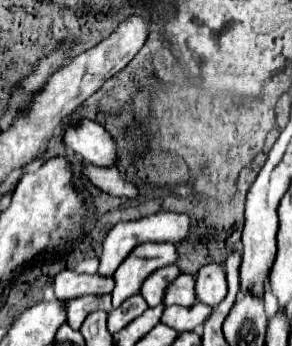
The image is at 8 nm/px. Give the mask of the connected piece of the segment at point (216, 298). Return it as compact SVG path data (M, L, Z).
M210 263L204 265L196 275L196 299L210 307L216 307L226 297L224 267Z

